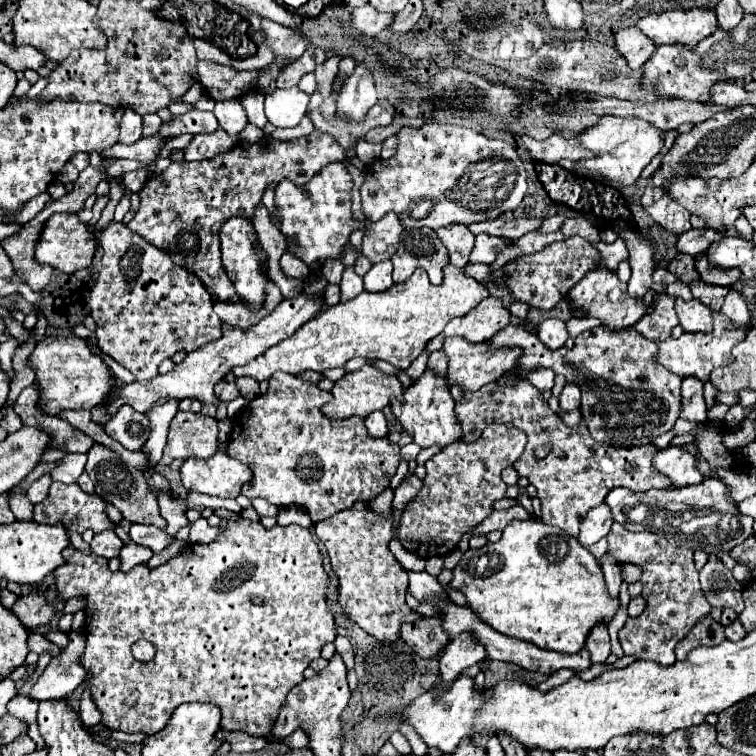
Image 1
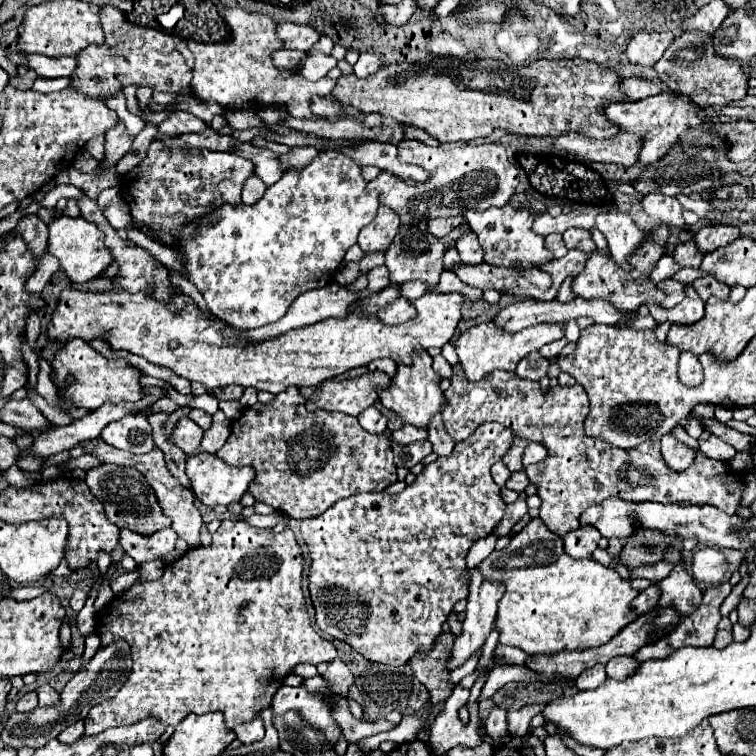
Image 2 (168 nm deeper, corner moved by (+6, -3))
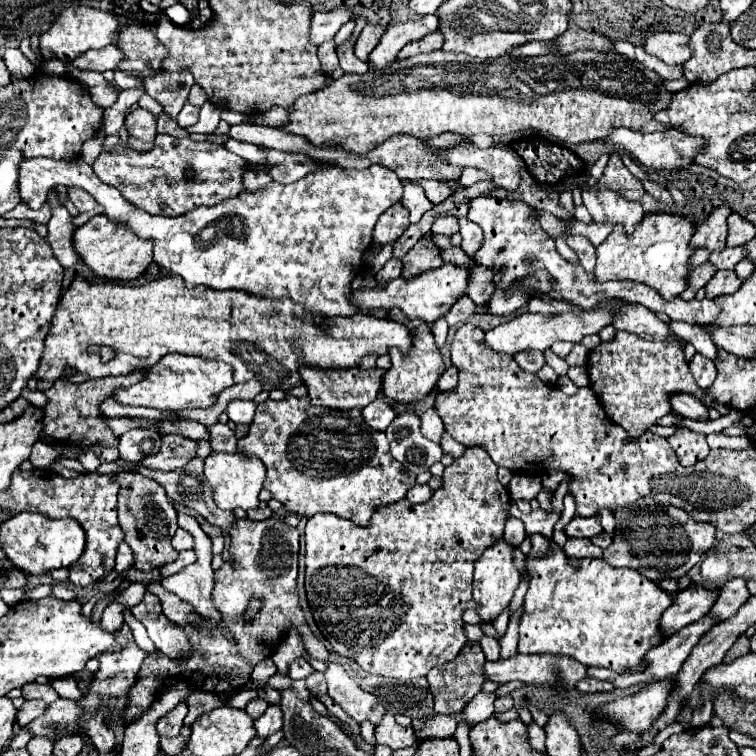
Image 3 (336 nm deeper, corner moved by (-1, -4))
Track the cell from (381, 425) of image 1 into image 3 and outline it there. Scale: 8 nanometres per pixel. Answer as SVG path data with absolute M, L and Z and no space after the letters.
M376 398L372 404L368 404L364 410L362 410L362 416L366 420L368 426L372 426L374 430L386 430L390 426L390 422L394 420L396 412L392 410L392 406L382 400L382 398Z

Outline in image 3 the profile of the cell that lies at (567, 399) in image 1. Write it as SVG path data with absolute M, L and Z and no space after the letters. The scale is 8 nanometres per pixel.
M572 366L568 370L568 378L578 386L578 388L584 388L584 386L590 386L590 378L588 378L588 370L584 366Z

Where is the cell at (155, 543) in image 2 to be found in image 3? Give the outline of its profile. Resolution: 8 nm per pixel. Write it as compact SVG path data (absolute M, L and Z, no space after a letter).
M178 528L178 532L176 532L174 538L172 538L172 546L174 546L178 552L180 552L180 550L192 550L192 548L194 548L194 540L192 540L190 532Z

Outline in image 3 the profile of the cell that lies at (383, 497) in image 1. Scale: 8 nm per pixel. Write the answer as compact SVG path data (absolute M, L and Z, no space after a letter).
M416 484L416 488L412 488L412 492L408 492L408 500L412 504L424 504L424 502L428 502L432 498L432 494L434 494L434 490L430 486Z

